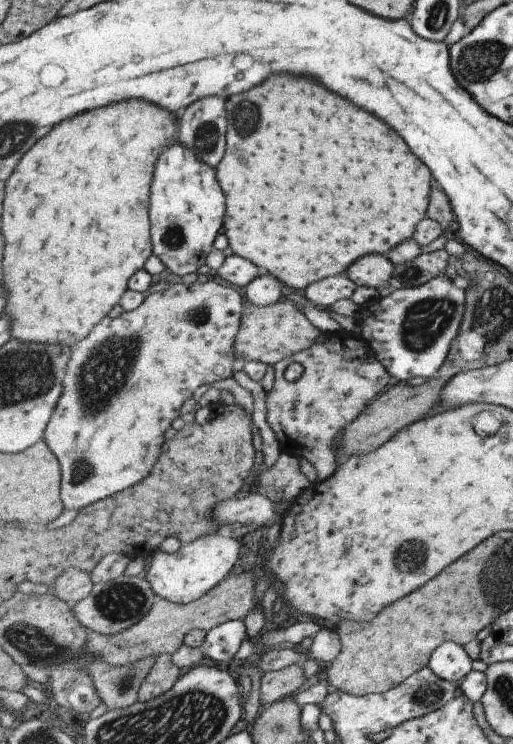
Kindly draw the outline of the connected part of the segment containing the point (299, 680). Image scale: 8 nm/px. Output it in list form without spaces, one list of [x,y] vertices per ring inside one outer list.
[[[295,662],[278,671],[269,671],[262,678],[260,685],[260,700],[265,706],[273,704],[281,698],[299,692],[307,683],[307,676],[303,676],[301,663]]]

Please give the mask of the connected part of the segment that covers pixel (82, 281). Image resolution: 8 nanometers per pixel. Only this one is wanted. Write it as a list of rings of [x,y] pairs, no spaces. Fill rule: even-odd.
[[[137,100],[133,104],[117,104],[117,108],[103,108],[101,112],[87,112],[85,116],[77,116],[73,120],[67,120],[65,124],[59,124],[57,128],[53,128],[53,134],[49,134],[31,152],[27,152],[27,156],[24,156],[25,160],[20,160],[21,164],[11,178],[6,180],[5,206],[3,206],[3,218],[1,218],[1,228],[5,232],[3,284],[9,292],[5,314],[11,318],[12,338],[23,340],[23,342],[61,344],[61,346],[71,347],[87,339],[93,328],[105,319],[117,304],[120,304],[121,298],[129,289],[128,284],[133,275],[145,268],[145,262],[154,254],[149,218],[149,188],[153,180],[153,168],[163,146],[167,142],[171,146],[171,140],[177,140],[179,132],[180,128],[177,128],[175,116],[171,112],[165,112],[163,108]],[[105,168],[111,172],[111,176],[105,176]]]

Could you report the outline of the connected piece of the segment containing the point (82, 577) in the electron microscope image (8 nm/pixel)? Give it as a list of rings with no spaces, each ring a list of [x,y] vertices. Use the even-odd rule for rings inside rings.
[[[80,568],[65,569],[53,584],[57,598],[70,605],[85,600],[93,592],[94,586],[89,571]]]

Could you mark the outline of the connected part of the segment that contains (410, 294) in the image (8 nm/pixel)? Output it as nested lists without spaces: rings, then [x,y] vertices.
[[[441,274],[423,286],[397,289],[386,297],[371,299],[361,305],[357,316],[357,322],[361,326],[361,338],[391,374],[394,383],[409,382],[415,376],[431,380],[440,372],[463,324],[465,300],[468,300],[465,285],[461,279],[452,281],[445,274]]]

